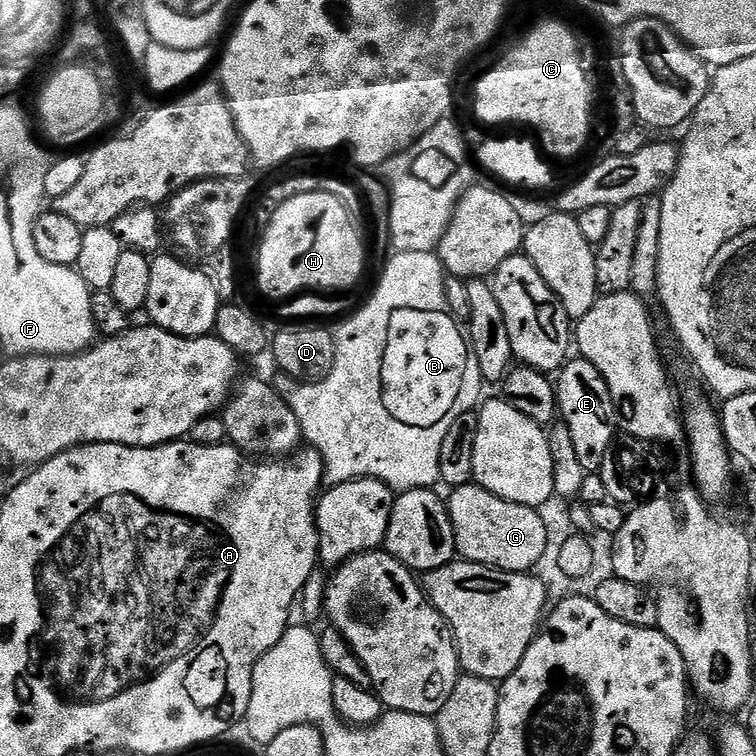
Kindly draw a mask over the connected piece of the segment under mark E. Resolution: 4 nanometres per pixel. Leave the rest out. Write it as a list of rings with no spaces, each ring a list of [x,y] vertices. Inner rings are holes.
[[[583,358],[569,359],[559,369],[559,376],[560,380],[555,381],[559,419],[570,430],[574,451],[578,454],[578,462],[582,462],[585,473],[599,473],[602,458],[606,458],[606,450],[613,448],[615,440],[612,439],[618,436],[618,413],[612,404],[606,378],[602,378],[594,365]]]

